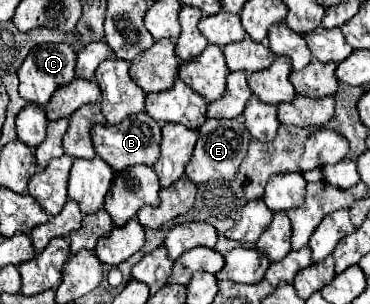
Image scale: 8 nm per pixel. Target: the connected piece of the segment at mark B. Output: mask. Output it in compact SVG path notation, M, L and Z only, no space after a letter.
M140 112L136 116L126 118L124 122L112 126L112 124L96 124L90 134L92 134L92 142L96 148L96 154L108 162L112 166L112 170L124 170L136 164L146 164L146 166L154 166L154 162L158 162L158 154L160 154L160 124L150 118L148 114Z

